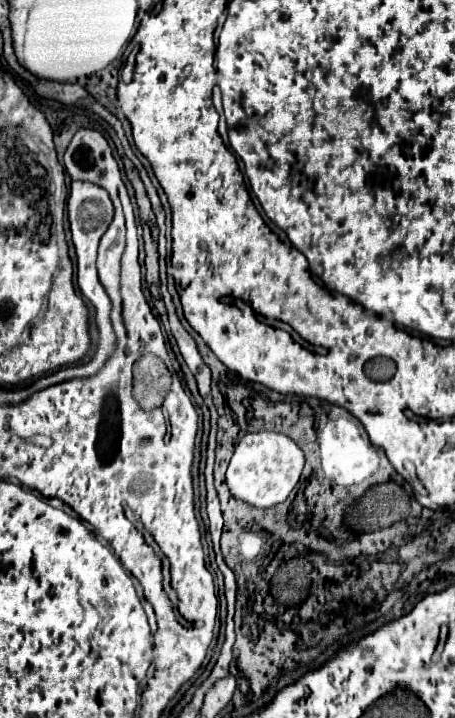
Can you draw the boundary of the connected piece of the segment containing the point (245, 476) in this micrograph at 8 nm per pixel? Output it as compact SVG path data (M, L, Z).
M259 431L247 433L235 447L235 453L227 467L227 485L231 493L253 505L253 507L273 507L289 497L293 487L297 485L303 471L303 451L299 445L283 433L277 431Z

